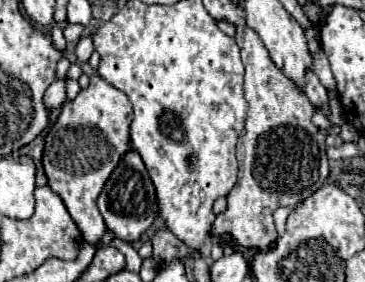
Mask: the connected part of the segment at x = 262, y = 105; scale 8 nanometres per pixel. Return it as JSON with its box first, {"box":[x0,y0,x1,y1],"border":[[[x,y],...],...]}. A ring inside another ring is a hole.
{"box":[212,25,328,249],"border":[[[247,25],[236,27],[236,43],[246,67],[244,89],[248,101],[248,117],[236,145],[240,163],[238,183],[228,193],[228,207],[216,215],[212,235],[232,241],[244,249],[266,249],[276,241],[272,211],[278,207],[294,207],[318,191],[328,177],[326,135],[312,125],[312,103],[270,59],[262,39]]]}

